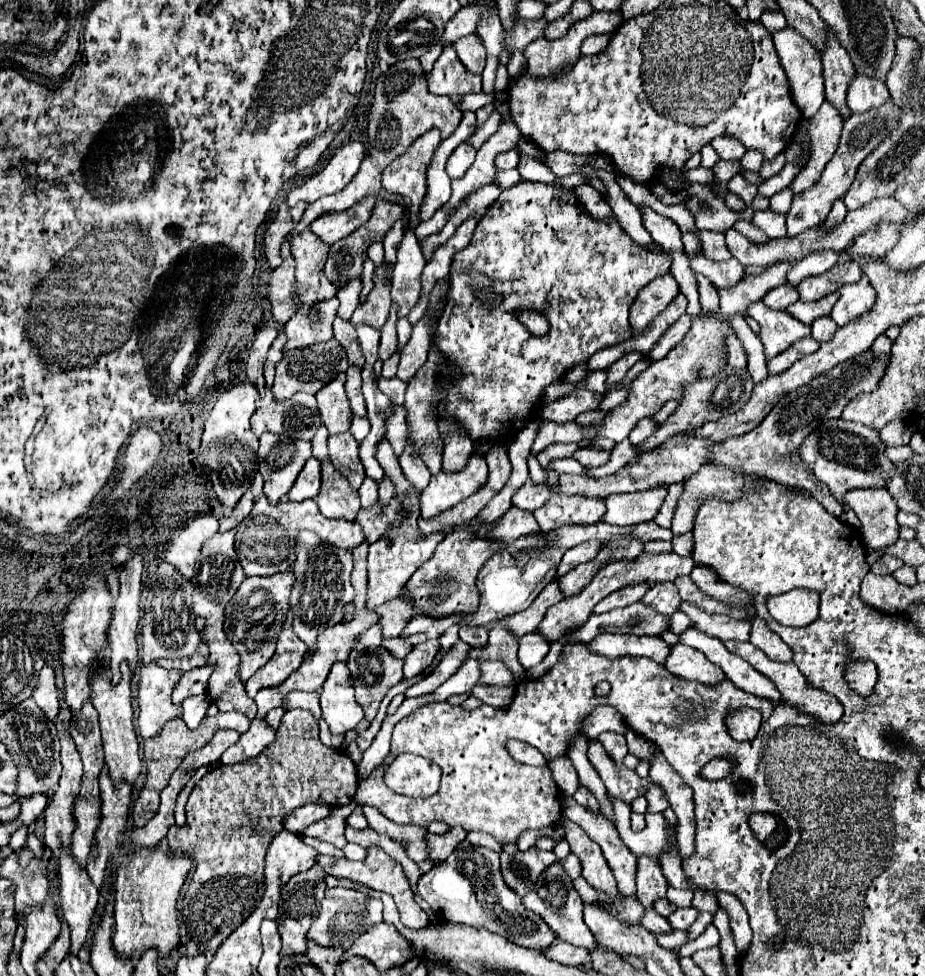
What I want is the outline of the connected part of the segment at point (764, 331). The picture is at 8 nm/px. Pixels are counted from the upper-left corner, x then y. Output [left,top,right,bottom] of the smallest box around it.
[747,300,811,358]

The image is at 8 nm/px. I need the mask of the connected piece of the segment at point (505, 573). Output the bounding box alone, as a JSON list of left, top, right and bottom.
[403,520,673,644]

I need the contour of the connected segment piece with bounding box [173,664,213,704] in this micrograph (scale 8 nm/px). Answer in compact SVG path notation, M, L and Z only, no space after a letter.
M213 664L185 672L183 678L181 678L181 682L173 690L173 702L181 704L189 696L203 694L207 690L207 680L209 680L211 672L213 672Z

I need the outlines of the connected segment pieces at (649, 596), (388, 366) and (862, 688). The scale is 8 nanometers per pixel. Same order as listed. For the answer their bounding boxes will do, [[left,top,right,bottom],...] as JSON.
[[643,584,681,614],[383,354,399,378],[845,660,877,698]]

